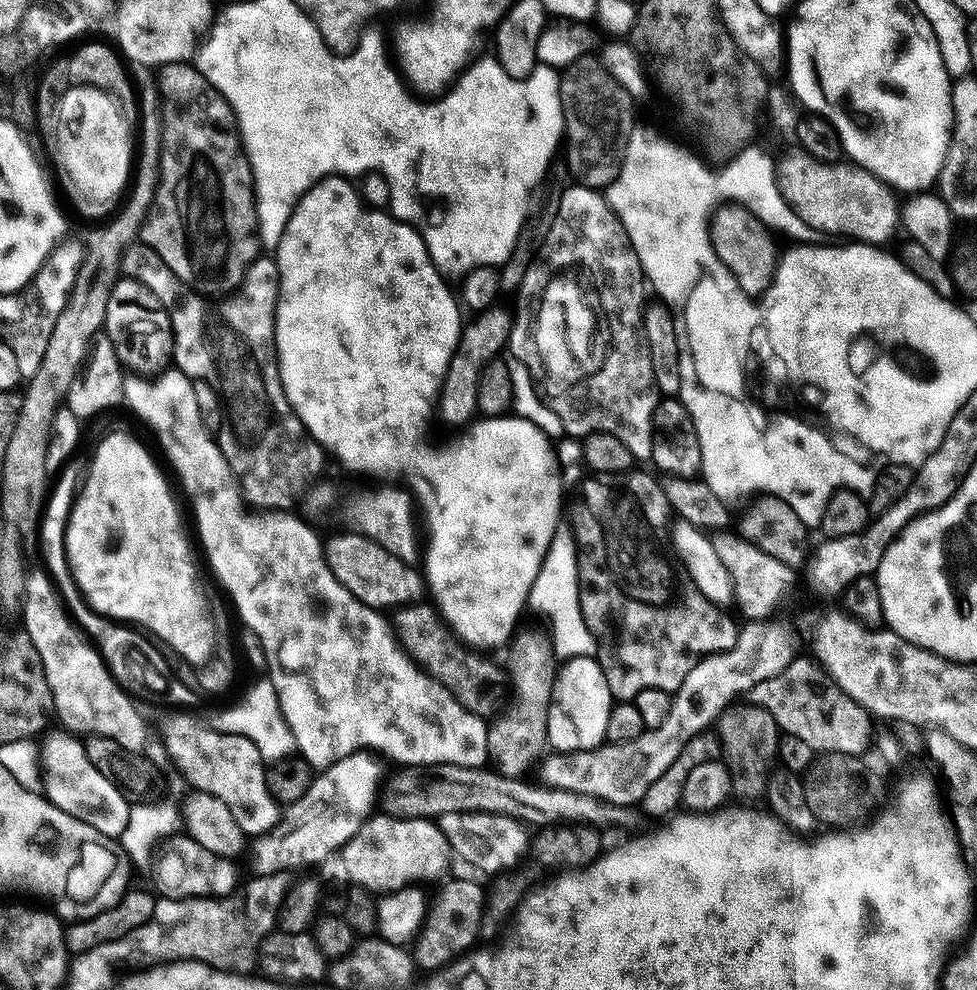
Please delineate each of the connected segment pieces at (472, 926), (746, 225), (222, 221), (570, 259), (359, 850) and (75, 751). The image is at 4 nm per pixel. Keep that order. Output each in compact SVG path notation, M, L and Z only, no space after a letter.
M447 880L439 885L440 893L431 897L424 925L420 927L420 933L410 948L417 969L424 971L425 968L428 974L439 972L447 964L460 959L464 953L473 951L480 935L485 885L480 885L476 880Z
M725 202L711 213L708 241L712 243L714 254L718 254L726 270L736 279L740 291L753 298L768 288L772 275L776 273L778 248L772 239L774 236L770 229L740 204Z
M188 62L163 65L158 72L158 91L160 93L160 117L164 123L164 137L160 147L160 181L156 187L154 202L140 228L139 239L146 246L150 246L150 250L154 250L154 254L158 254L158 258L162 258L162 262L166 262L166 266L170 266L176 279L184 283L189 289L200 294L209 294L208 292L231 294L244 283L244 276L262 252L260 231L256 221L256 187L252 181L252 167L248 161L248 155L244 153L244 144L240 140L240 130L236 127L236 115L232 112L232 108L226 102L224 95L218 90L214 90L214 86L210 86L206 77Z
M571 187L561 194L560 201L556 204L556 213L553 214L552 221L549 222L548 229L544 232L544 240L542 236L532 260L519 277L519 280L521 279L520 293L516 296L512 329L508 335L506 348L511 356L518 358L518 362L522 362L526 366L526 370L530 370L540 399L543 400L547 408L554 410L554 414L562 422L564 431L569 437L585 438L595 432L605 432L618 438L630 450L630 454L636 462L641 462L641 460L648 462L652 458L652 415L658 401L658 393L654 382L654 370L650 370L650 354L648 347L644 344L642 331L646 307L644 271L638 262L638 256L634 254L634 250L626 238L626 230L622 226L622 222L618 222L607 199L595 188Z
M373 814L364 821L358 834L354 834L354 838L350 838L350 842L340 849L338 860L344 863L344 872L355 887L365 888L373 894L383 894L424 882L420 880L439 881L448 868L448 856L448 839L442 834L439 823L431 819Z
M66 730L59 731L49 731L43 737L44 744L39 745L42 795L58 806L58 810L66 810L66 814L94 826L94 830L103 836L120 838L130 816L130 802L118 791L114 782L110 782L106 774L101 774L94 762L90 762L84 740Z

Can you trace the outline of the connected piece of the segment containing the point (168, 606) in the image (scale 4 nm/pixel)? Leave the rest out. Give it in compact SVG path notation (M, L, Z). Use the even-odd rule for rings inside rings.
M112 432L96 448L92 461L88 464L88 477L83 477L79 485L76 499L72 501L72 512L68 515L68 529L64 535L64 553L68 556L68 565L74 574L76 584L80 588L80 594L88 601L95 612L105 618L111 618L116 622L140 624L145 630L152 633L153 637L161 645L173 648L188 664L203 666L212 659L216 651L217 625L212 625L212 616L208 613L208 604L204 601L204 592L200 589L200 580L196 577L196 564L192 561L192 548L188 545L188 536L184 533L184 524L180 521L180 508L168 489L168 480L164 477L162 469L156 465L156 460L131 436L128 432Z

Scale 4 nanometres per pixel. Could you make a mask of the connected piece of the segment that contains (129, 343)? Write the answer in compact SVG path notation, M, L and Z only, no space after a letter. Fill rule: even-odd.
M121 278L114 290L110 290L110 302L106 302L106 318L103 331L114 342L114 350L120 363L129 373L151 377L173 363L172 317L165 304L156 297L154 290L146 290L142 282Z

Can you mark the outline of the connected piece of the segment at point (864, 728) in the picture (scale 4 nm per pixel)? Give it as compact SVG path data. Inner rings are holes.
M801 658L792 659L786 666L786 670L782 670L782 674L774 674L772 678L766 678L762 682L754 685L750 691L751 703L758 705L759 708L765 708L774 718L776 727L780 729L781 733L800 738L806 742L807 746L812 748L813 753L863 753L862 750L867 746L868 739L870 739L869 744L873 739L871 724L873 721L870 719L869 712L862 706L858 706L858 702L854 702L854 698L846 695L843 690L824 673L823 668L816 663L815 659L800 659Z

